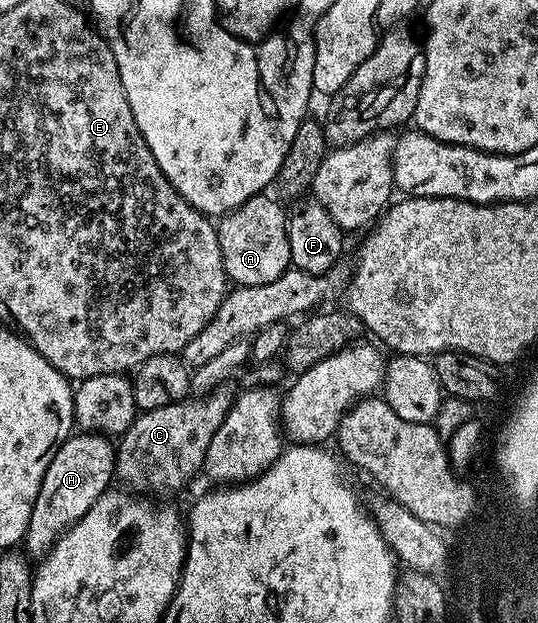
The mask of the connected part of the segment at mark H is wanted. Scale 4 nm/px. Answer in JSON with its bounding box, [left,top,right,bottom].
[23,431,115,558]

